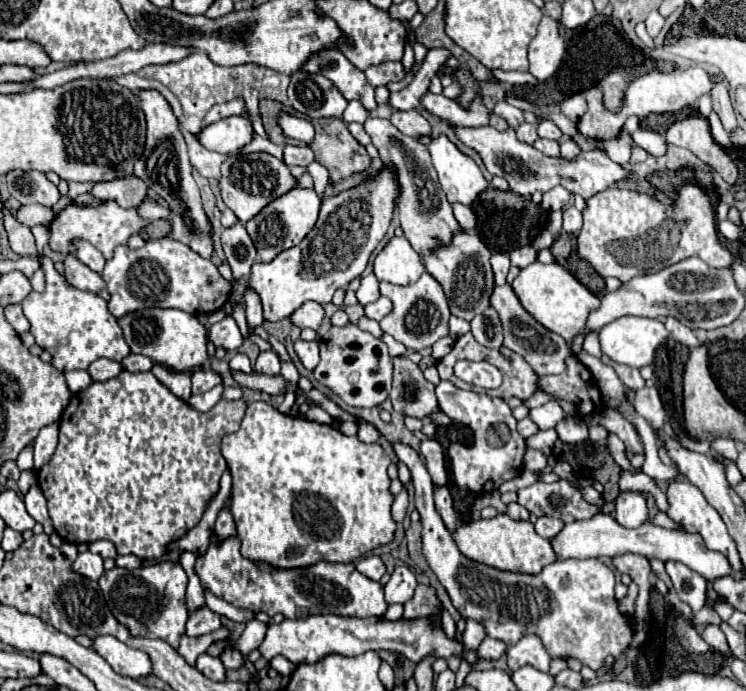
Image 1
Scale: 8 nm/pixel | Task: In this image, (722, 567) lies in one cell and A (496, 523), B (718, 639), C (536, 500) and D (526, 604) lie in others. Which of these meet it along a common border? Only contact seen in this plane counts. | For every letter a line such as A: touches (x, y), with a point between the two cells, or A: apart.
A: touches (554, 550)
B: apart
C: touches (584, 519)
D: touches (578, 558)

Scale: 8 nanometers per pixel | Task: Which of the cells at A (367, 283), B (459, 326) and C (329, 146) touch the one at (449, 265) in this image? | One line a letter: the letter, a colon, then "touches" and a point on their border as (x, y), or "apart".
A: apart
B: touches (461, 318)
C: apart

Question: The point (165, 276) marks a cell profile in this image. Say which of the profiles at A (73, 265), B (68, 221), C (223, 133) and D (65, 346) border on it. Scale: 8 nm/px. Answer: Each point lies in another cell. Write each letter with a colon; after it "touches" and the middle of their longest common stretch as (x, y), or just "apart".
A: touches (103, 280)
B: touches (114, 250)
C: apart
D: touches (110, 311)

